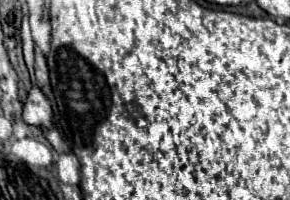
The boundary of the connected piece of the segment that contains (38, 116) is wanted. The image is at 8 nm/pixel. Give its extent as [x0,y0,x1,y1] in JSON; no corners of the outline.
[23,85,53,127]

